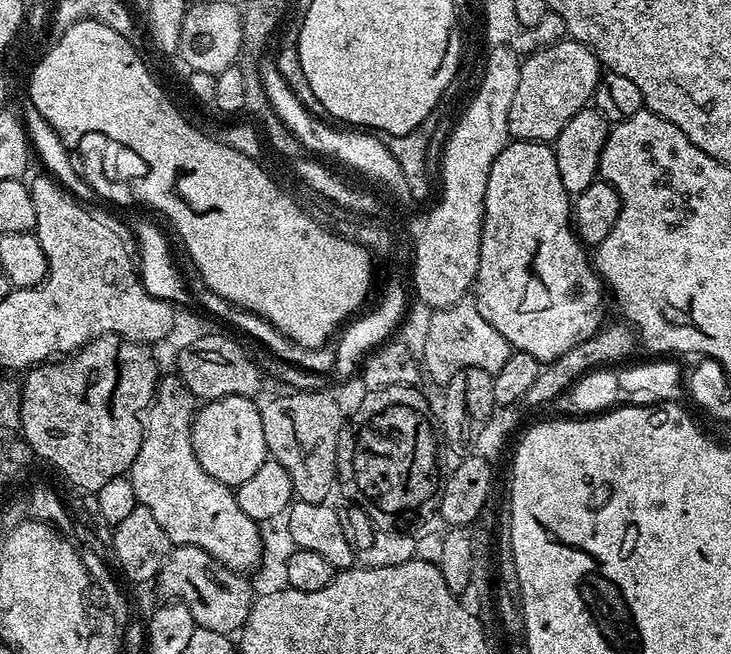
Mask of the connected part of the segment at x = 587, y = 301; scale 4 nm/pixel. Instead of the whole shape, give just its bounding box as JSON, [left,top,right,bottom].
[474,140,606,362]

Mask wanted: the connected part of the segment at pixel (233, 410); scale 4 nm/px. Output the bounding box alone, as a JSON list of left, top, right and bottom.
[192,396,269,486]

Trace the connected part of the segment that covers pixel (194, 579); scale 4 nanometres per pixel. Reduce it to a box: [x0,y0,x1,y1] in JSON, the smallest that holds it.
[158,544,254,634]

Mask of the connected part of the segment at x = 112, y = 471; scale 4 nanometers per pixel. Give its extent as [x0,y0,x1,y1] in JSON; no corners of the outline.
[20,335,158,494]

